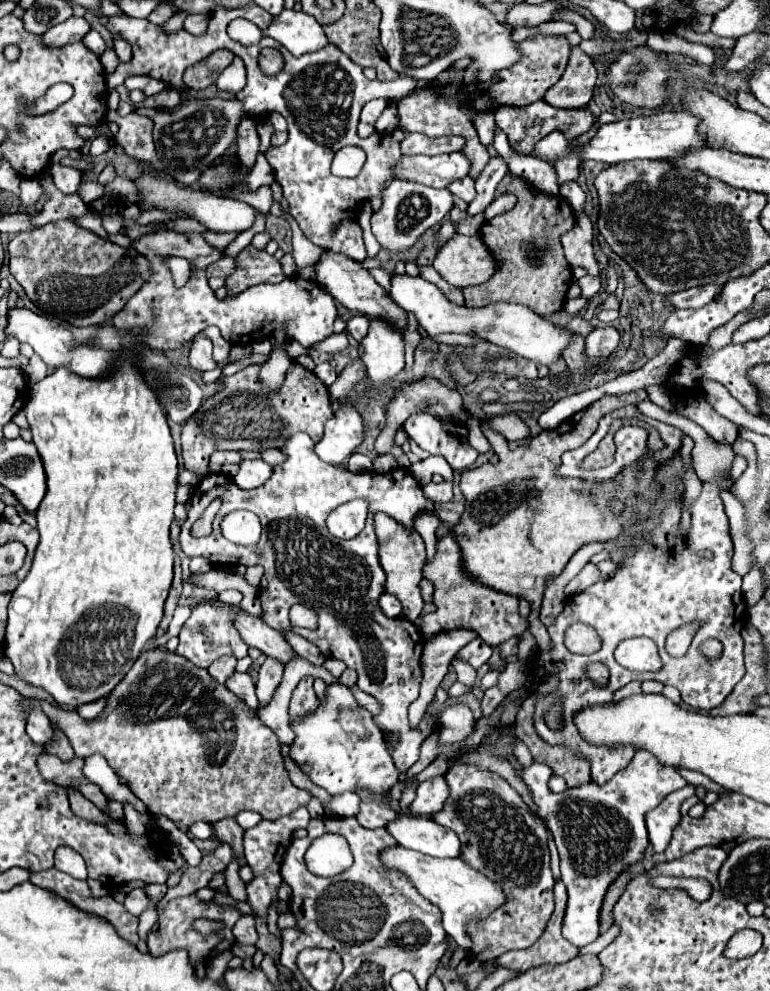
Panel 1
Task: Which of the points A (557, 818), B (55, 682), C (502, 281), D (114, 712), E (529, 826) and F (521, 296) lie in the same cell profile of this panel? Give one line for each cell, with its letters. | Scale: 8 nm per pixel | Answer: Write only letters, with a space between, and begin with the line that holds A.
A
B
C F
D
E

